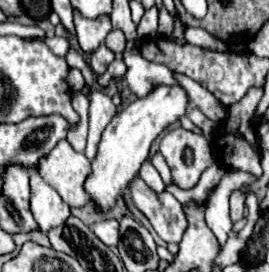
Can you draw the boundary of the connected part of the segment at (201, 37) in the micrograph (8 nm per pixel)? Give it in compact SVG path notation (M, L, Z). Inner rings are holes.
M186 27L184 29L184 39L192 45L198 45L198 47L212 47L214 51L224 51L226 49L224 41L220 41L214 35L210 35L208 31L196 29L196 27Z

